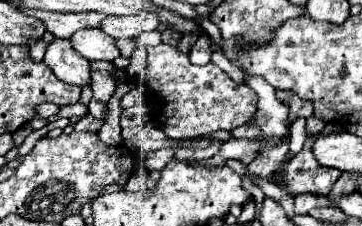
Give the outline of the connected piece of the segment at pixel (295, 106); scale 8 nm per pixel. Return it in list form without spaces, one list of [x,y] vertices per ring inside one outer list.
[[[279,91],[277,93],[279,99],[289,103],[289,123],[297,117],[309,117],[313,113],[313,103],[307,99],[301,99],[297,95],[293,95],[291,91]]]

